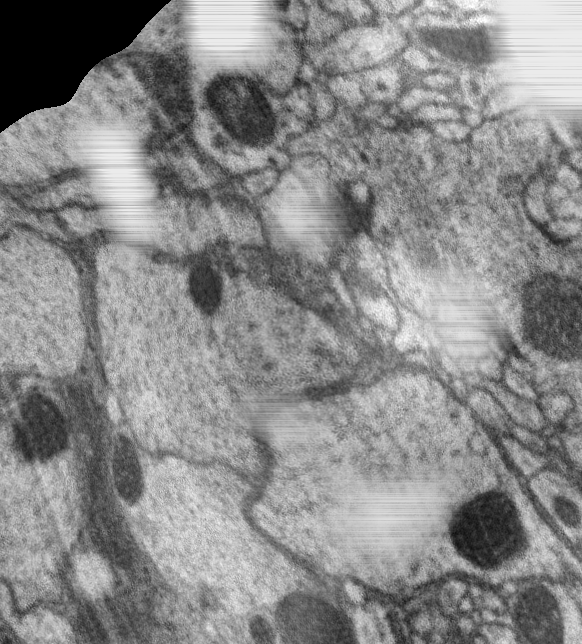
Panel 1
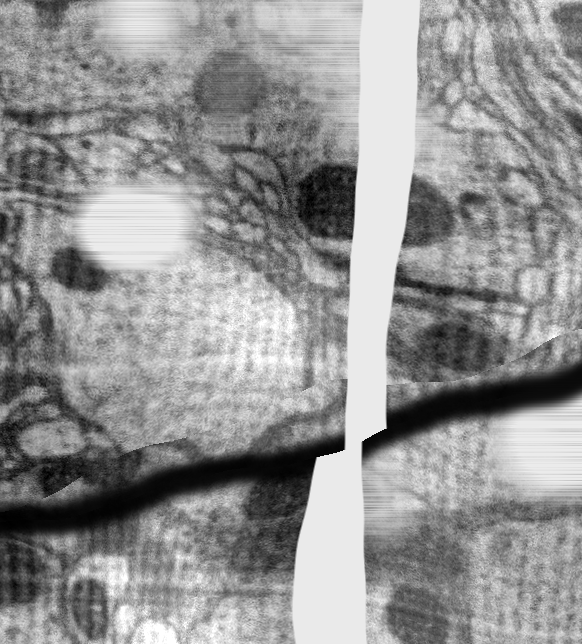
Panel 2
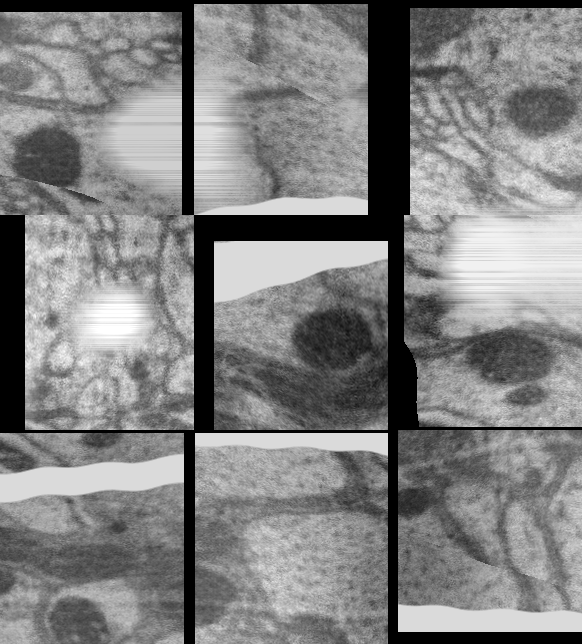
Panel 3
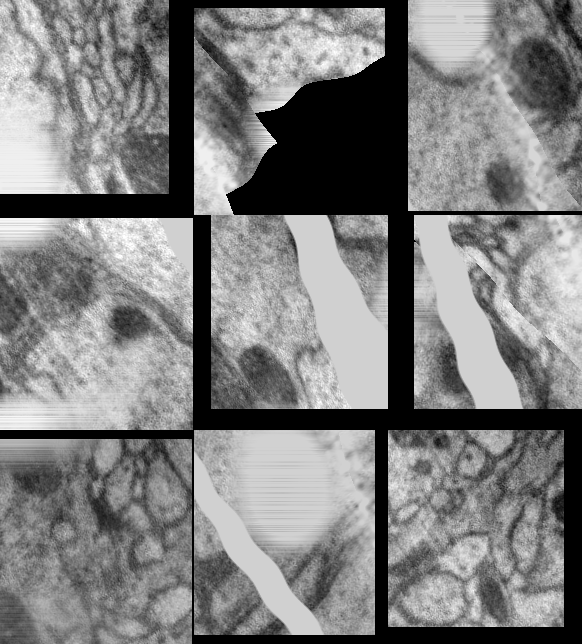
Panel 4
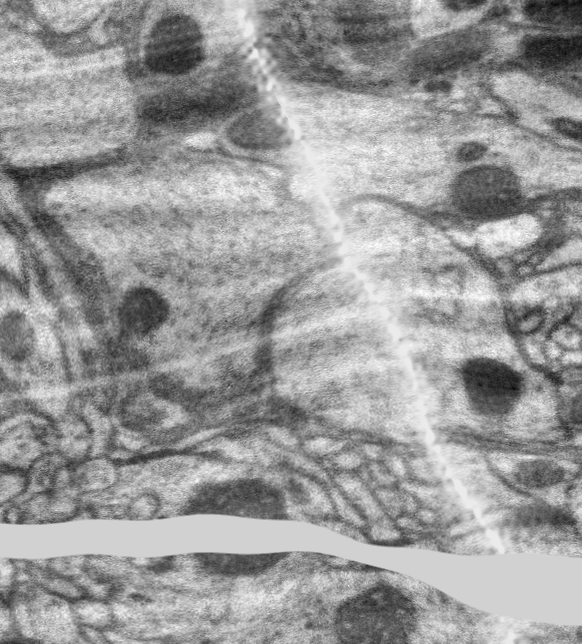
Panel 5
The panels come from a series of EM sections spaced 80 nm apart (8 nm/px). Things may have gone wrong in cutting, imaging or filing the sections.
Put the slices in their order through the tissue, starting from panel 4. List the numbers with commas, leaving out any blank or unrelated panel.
4, 2, 5, 3, 1

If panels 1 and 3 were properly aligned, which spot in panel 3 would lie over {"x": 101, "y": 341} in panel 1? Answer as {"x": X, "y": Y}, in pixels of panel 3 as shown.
{"x": 257, "y": 494}

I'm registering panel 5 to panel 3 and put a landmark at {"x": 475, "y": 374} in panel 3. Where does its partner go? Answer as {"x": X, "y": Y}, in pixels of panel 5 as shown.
{"x": 523, "y": 174}

